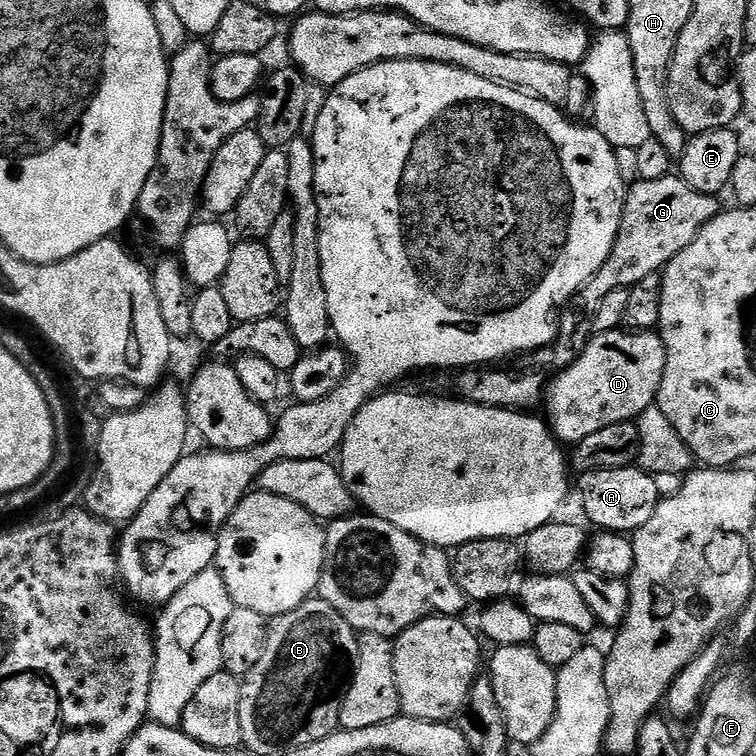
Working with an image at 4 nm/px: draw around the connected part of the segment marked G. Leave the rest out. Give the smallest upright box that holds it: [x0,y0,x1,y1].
[590,174,718,297]

